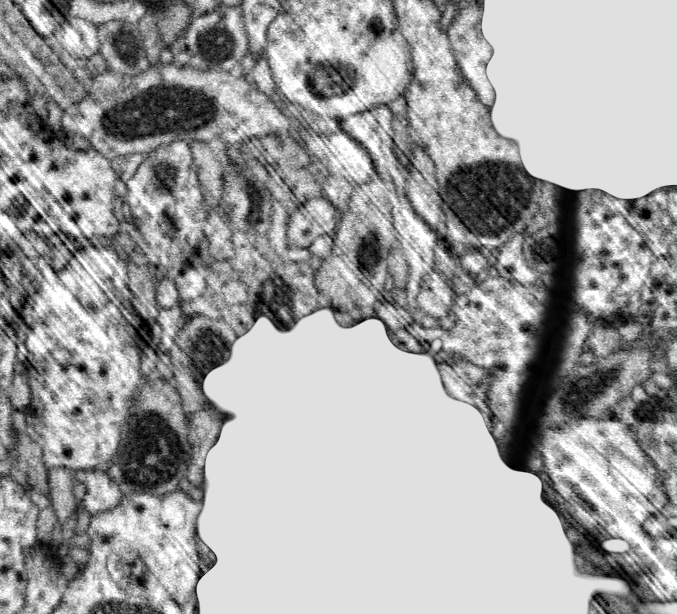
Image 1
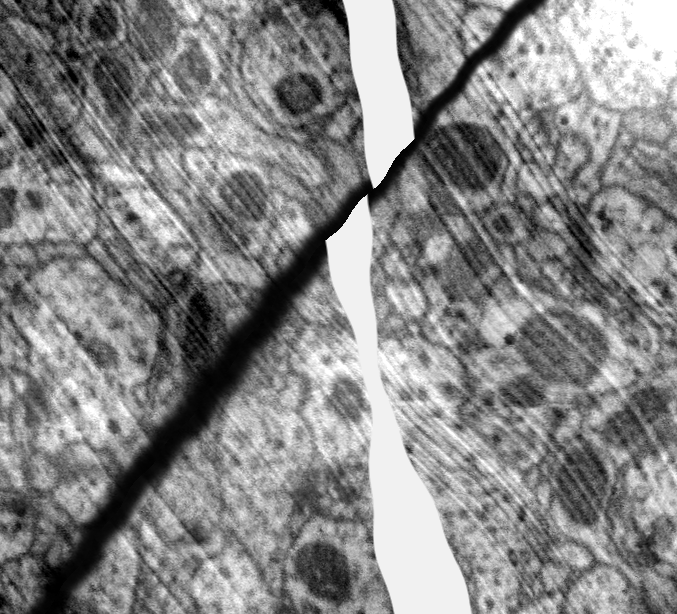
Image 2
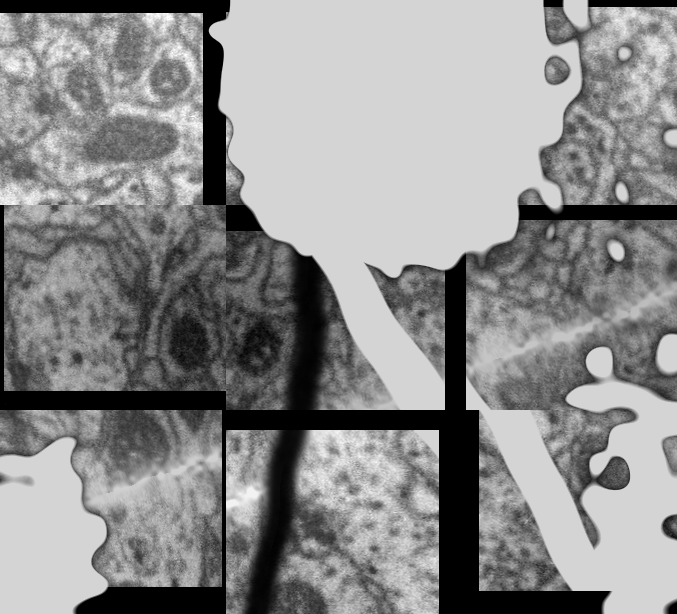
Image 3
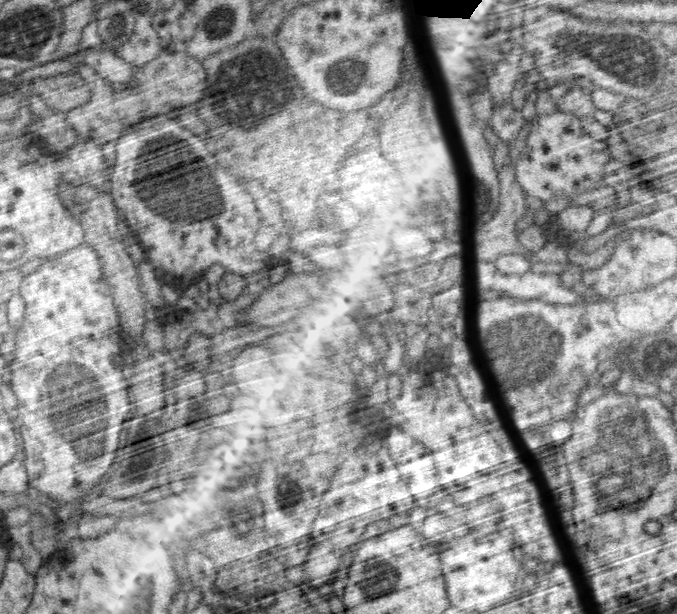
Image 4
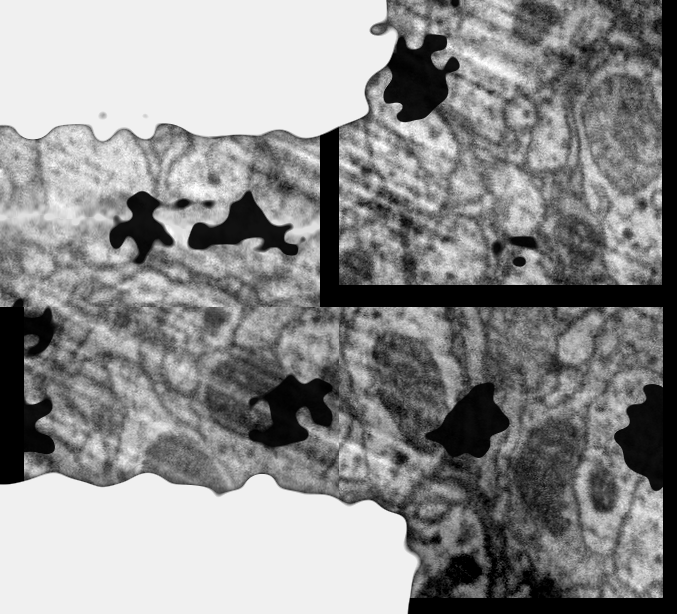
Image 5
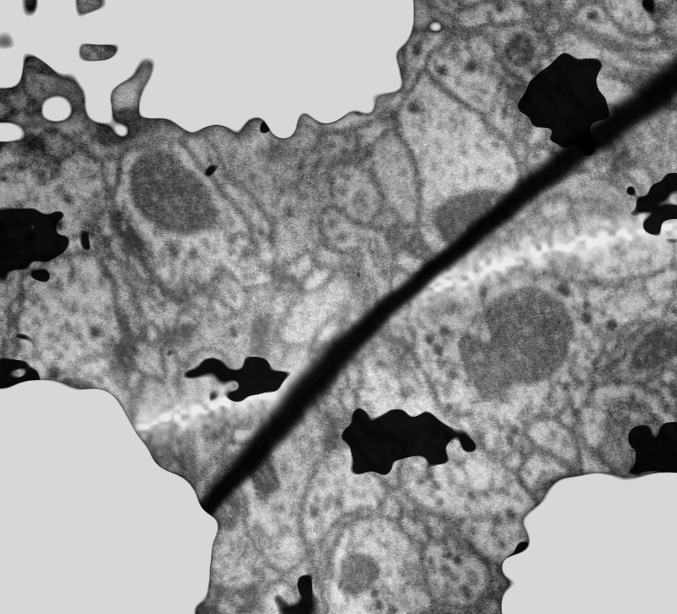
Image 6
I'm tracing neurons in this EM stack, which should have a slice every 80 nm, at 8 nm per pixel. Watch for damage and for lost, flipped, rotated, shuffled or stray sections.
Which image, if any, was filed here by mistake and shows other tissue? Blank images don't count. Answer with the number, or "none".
none

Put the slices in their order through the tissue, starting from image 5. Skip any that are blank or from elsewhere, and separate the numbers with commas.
5, 4, 6, 1, 3, 2

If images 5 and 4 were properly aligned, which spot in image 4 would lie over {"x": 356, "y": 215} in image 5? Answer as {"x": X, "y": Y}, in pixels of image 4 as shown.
{"x": 380, "y": 532}

